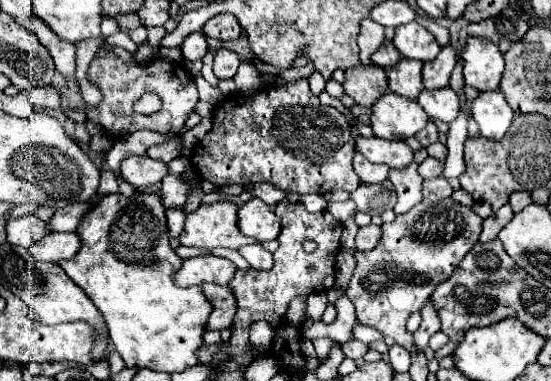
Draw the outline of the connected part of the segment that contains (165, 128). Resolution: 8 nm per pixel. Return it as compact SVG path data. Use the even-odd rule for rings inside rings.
M99 49L95 53L95 59L89 65L87 79L91 85L95 85L103 93L103 99L99 105L87 105L85 107L87 119L99 123L113 139L127 137L127 135L141 131L141 129L149 129L149 131L155 131L161 135L181 133L189 113L195 109L195 105L199 101L199 93L197 93L197 87L195 87L191 75L185 71L185 75L181 77L179 67L175 63L159 59L159 57L149 61L149 63L131 65L131 63L125 63L119 57L115 57L113 51L101 51ZM145 91L155 91L163 101L161 109L153 115L137 115L133 111L133 103Z

